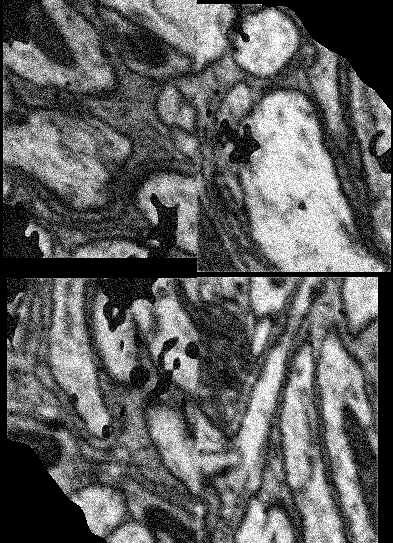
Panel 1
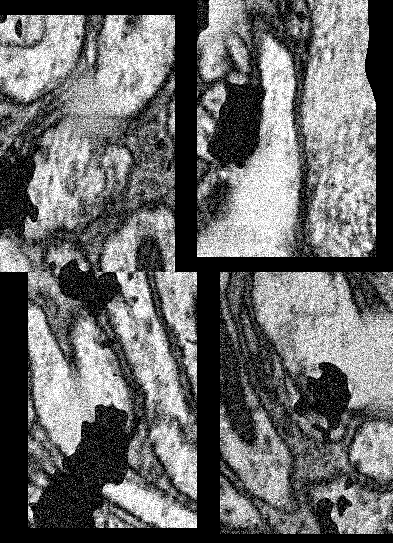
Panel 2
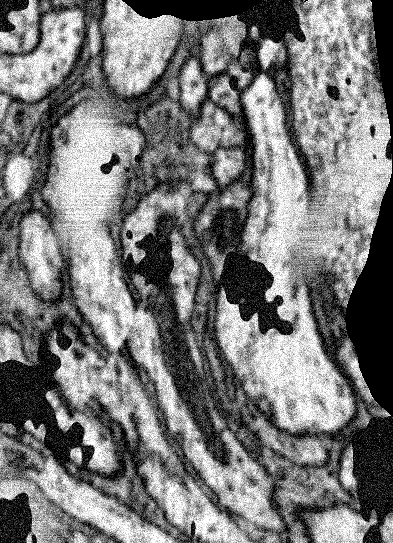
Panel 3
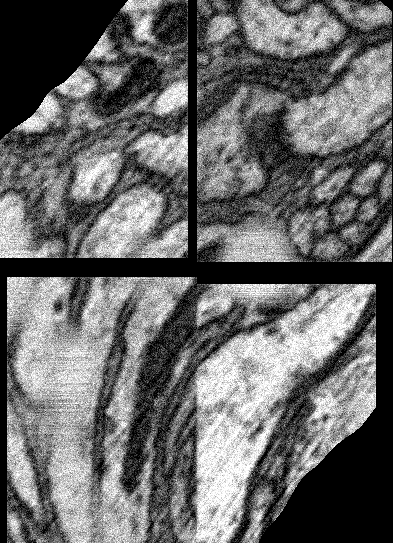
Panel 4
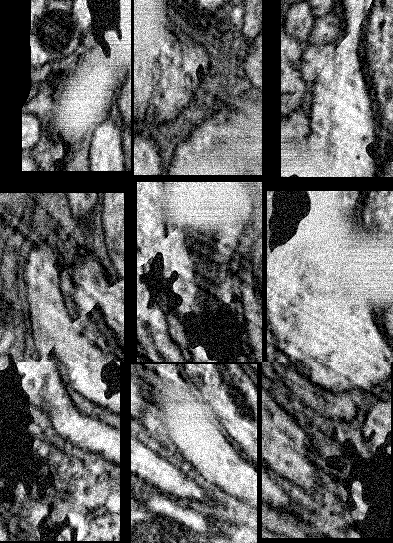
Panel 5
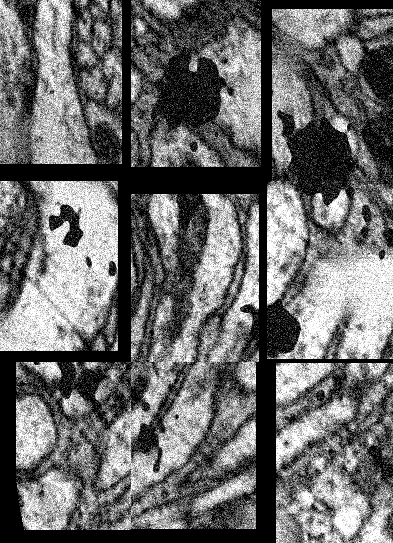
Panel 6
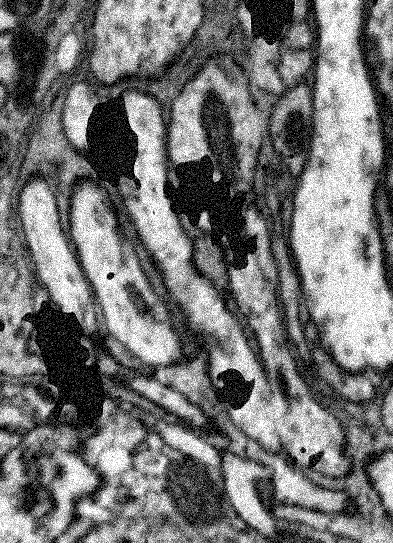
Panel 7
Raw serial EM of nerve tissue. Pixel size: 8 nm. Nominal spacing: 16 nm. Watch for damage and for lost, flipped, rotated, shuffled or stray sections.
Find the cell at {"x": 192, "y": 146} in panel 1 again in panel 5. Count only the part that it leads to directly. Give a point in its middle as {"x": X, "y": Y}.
{"x": 255, "y": 9}

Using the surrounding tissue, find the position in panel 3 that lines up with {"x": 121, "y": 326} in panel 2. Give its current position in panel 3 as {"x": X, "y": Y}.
{"x": 106, "y": 336}

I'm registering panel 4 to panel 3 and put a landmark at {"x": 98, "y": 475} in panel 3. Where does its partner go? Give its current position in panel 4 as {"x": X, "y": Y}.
{"x": 23, "y": 396}

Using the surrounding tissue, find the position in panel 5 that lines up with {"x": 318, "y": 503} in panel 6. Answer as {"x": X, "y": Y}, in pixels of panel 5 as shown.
{"x": 101, "y": 507}

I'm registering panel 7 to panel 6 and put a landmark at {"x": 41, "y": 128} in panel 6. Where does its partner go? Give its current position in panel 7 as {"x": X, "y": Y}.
{"x": 365, "y": 108}

